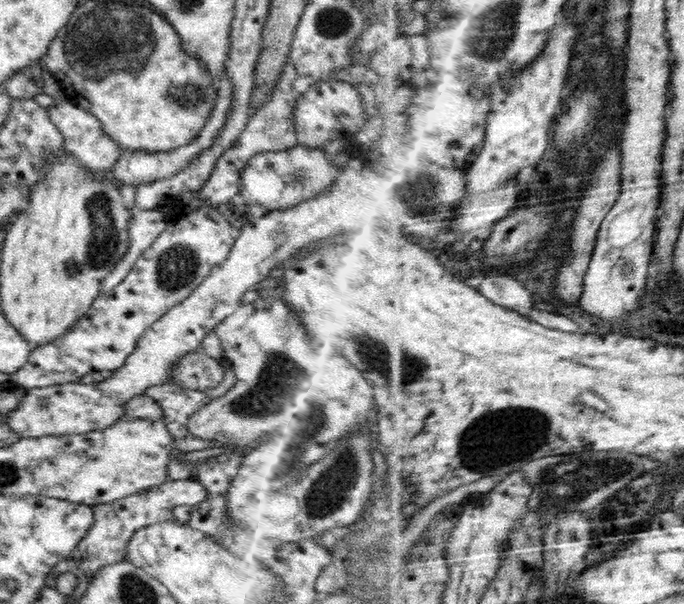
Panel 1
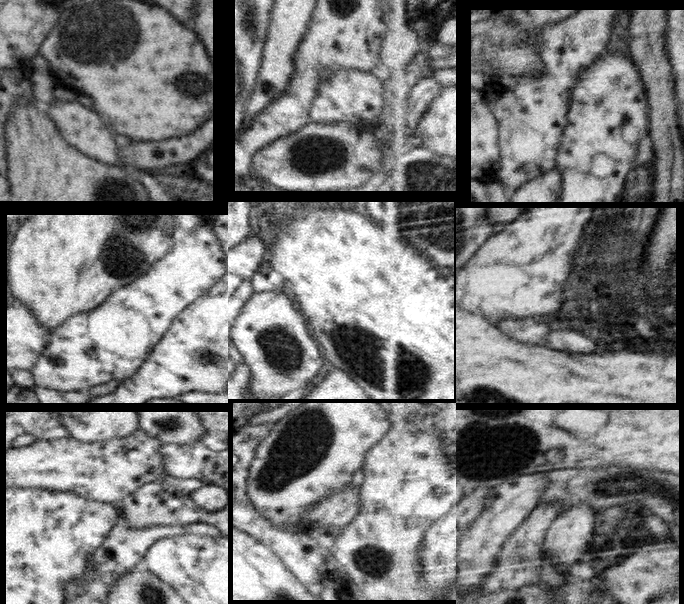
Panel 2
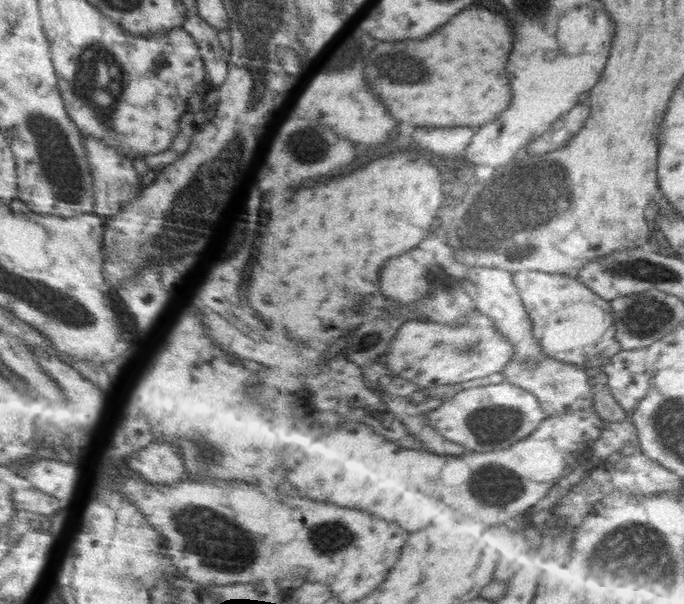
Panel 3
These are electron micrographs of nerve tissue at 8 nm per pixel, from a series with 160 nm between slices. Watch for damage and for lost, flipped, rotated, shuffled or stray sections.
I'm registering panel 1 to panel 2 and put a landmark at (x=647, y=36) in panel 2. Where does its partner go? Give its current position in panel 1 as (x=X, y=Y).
(x=636, y=17)

